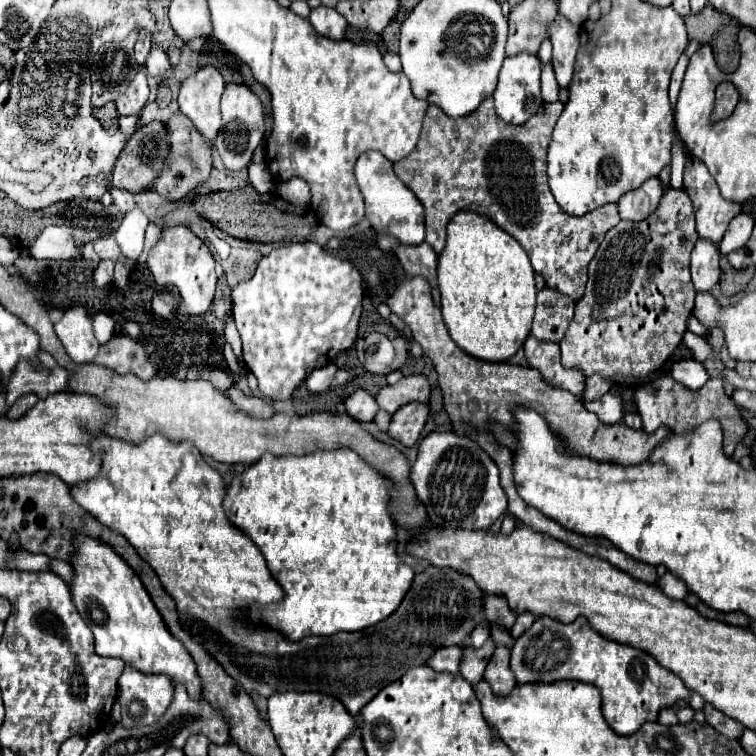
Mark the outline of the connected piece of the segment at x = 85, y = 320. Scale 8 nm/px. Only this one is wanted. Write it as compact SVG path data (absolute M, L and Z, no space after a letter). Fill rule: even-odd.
M70 306L64 312L62 320L54 324L54 330L74 362L84 364L94 360L100 344L92 332L92 316L84 306Z

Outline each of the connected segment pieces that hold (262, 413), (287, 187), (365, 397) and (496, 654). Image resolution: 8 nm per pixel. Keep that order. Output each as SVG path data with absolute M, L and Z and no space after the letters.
M232 386L228 390L228 398L240 408L240 410L246 410L248 414L252 414L254 418L272 418L276 414L274 406L264 402L262 398L256 398L256 396L248 396L244 392L240 392L236 386Z
M292 178L288 182L278 184L280 196L294 206L310 206L310 190L302 178Z
M358 388L354 390L346 400L344 400L344 406L346 406L346 414L358 422L372 422L376 412L378 412L378 404L374 400L372 394L368 394L366 390Z
M496 644L492 652L492 660L488 660L484 678L490 684L492 692L500 696L506 696L516 686L516 678L510 670L510 648L508 646Z

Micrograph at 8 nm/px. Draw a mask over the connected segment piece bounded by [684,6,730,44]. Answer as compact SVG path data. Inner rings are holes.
M706 6L700 14L686 16L684 22L688 28L690 40L698 40L700 44L708 44L714 38L714 34L720 30L720 26L730 22L730 18L726 14L714 10L712 6Z

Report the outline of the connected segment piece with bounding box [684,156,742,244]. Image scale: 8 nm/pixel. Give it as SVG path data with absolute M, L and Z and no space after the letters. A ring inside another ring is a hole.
M690 156L688 162L686 162L686 166L684 166L684 192L690 196L692 206L694 206L696 232L698 232L698 236L704 238L704 240L710 240L710 242L718 244L718 242L722 240L722 236L724 236L730 220L740 214L742 206L736 204L736 202L726 200L726 198L720 194L716 182L714 182L714 178L710 176L708 168L704 166L704 162L700 162L700 160L694 158L694 156Z

